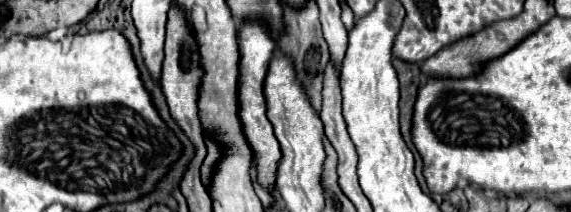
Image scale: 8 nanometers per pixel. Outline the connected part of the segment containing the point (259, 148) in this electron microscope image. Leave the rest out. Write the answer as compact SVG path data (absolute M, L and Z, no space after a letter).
M243 25L241 27L241 35L239 35L239 45L241 45L241 85L239 85L239 117L243 121L243 133L251 145L251 149L257 155L257 183L265 189L271 191L273 189L273 181L275 181L275 171L277 171L277 163L281 159L281 151L277 145L277 139L273 137L273 127L269 125L269 119L265 115L265 97L263 97L263 79L267 75L267 65L269 59L273 55L273 49L277 47L275 41L269 37L269 33L265 33L263 25Z

